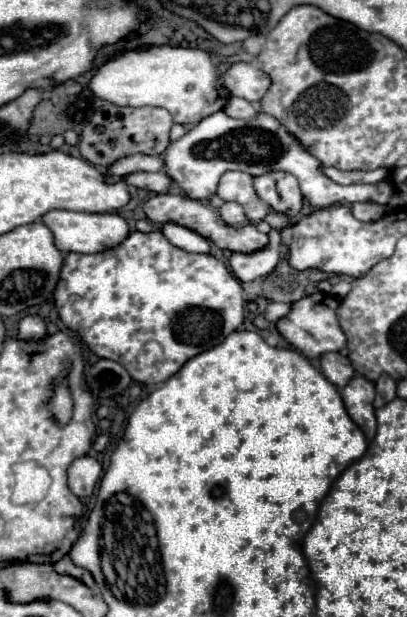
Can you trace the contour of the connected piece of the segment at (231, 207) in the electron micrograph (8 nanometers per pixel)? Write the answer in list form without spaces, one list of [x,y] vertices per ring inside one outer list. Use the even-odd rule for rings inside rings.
[[[224,202],[220,208],[220,216],[226,224],[244,224],[246,222],[246,214],[242,210],[242,206],[238,202]]]

